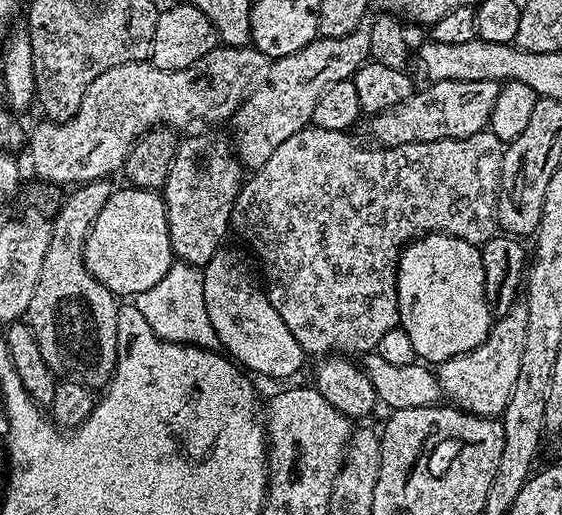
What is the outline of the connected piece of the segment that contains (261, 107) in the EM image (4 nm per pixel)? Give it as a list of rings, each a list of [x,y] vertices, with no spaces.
[[[360,27],[349,35],[341,35],[341,39],[318,36],[301,51],[274,58],[265,70],[267,81],[260,80],[248,92],[229,121],[233,148],[240,162],[248,170],[260,169],[289,135],[297,135],[297,131],[311,125],[313,107],[317,107],[321,91],[338,81],[354,78],[370,55],[369,28]]]

